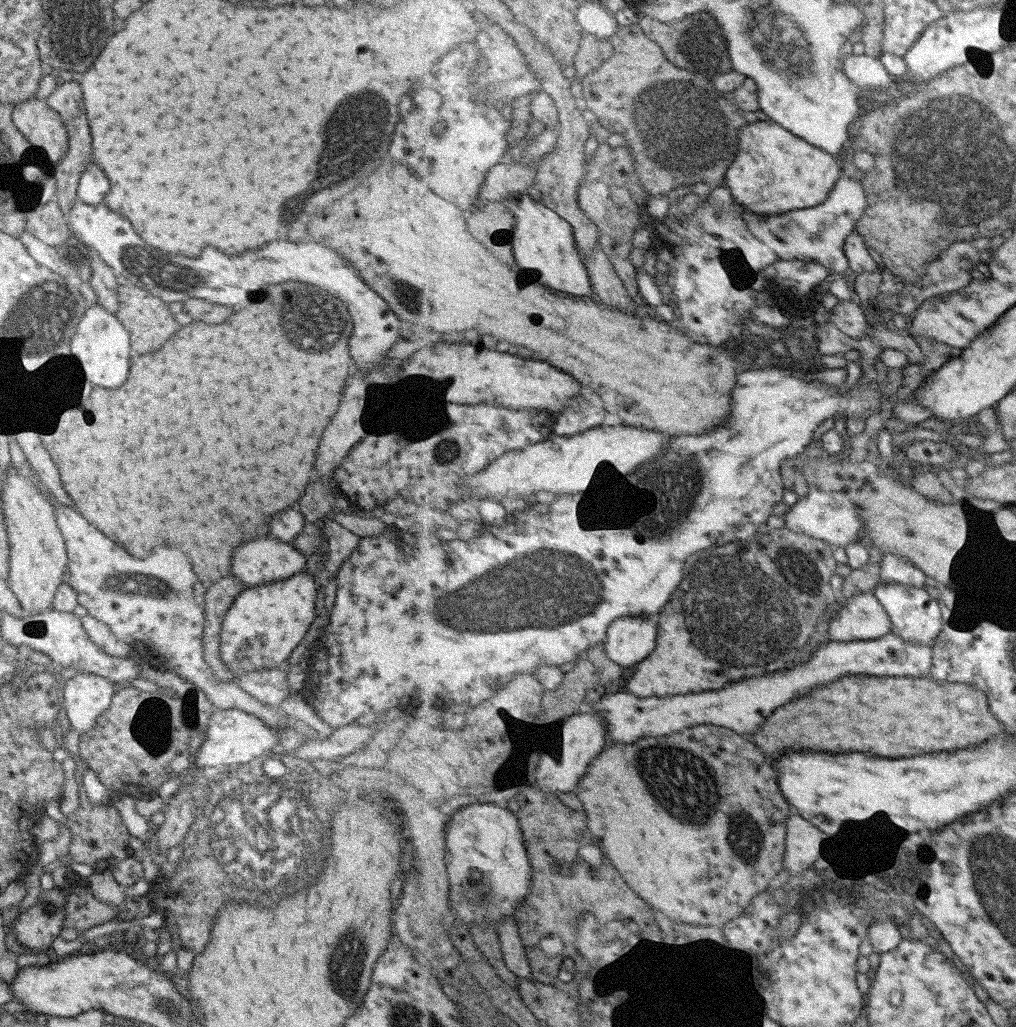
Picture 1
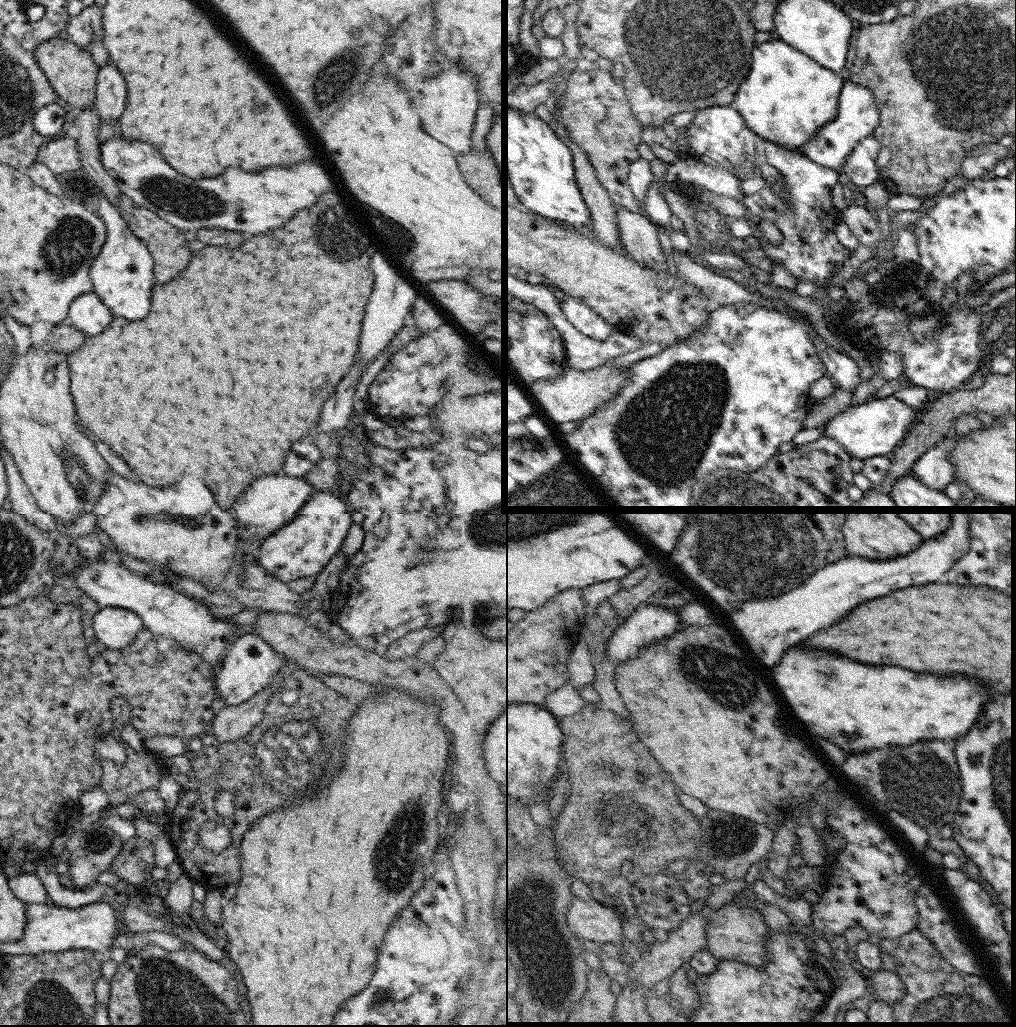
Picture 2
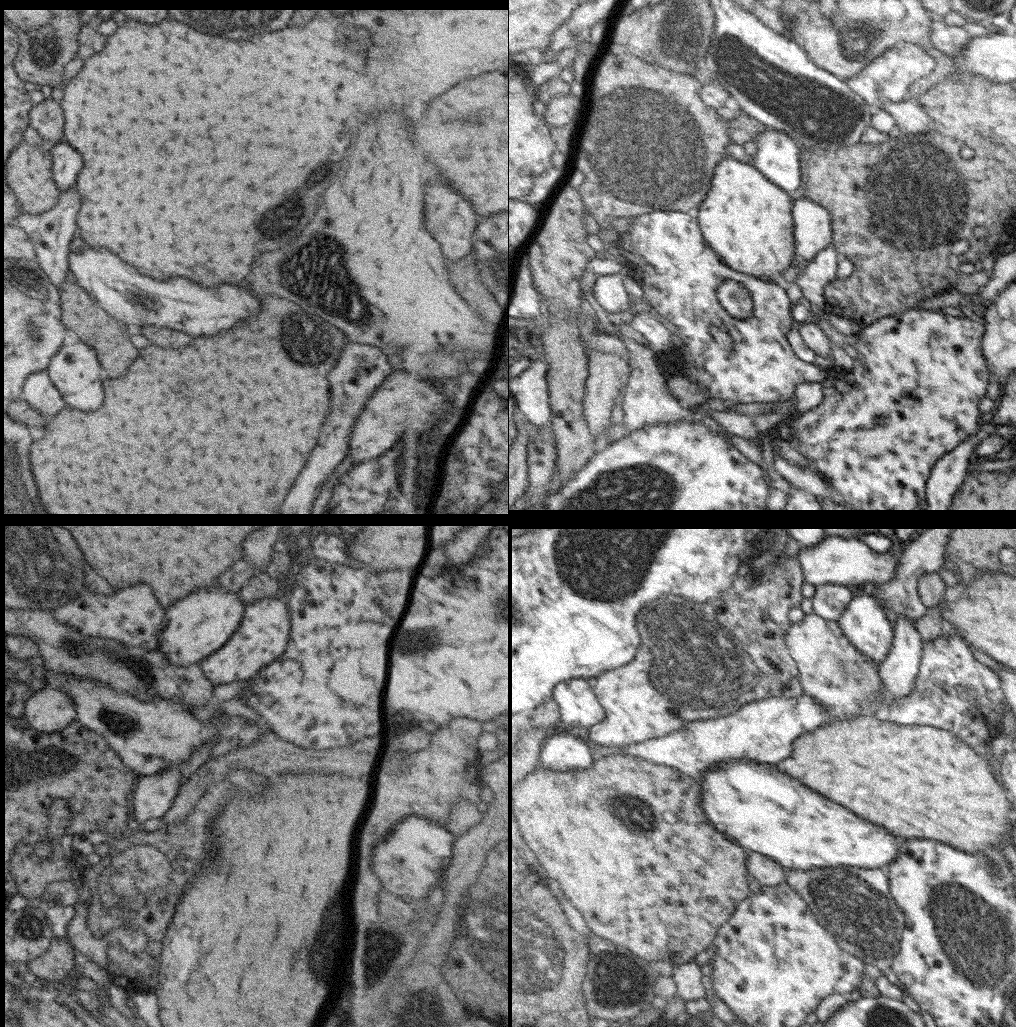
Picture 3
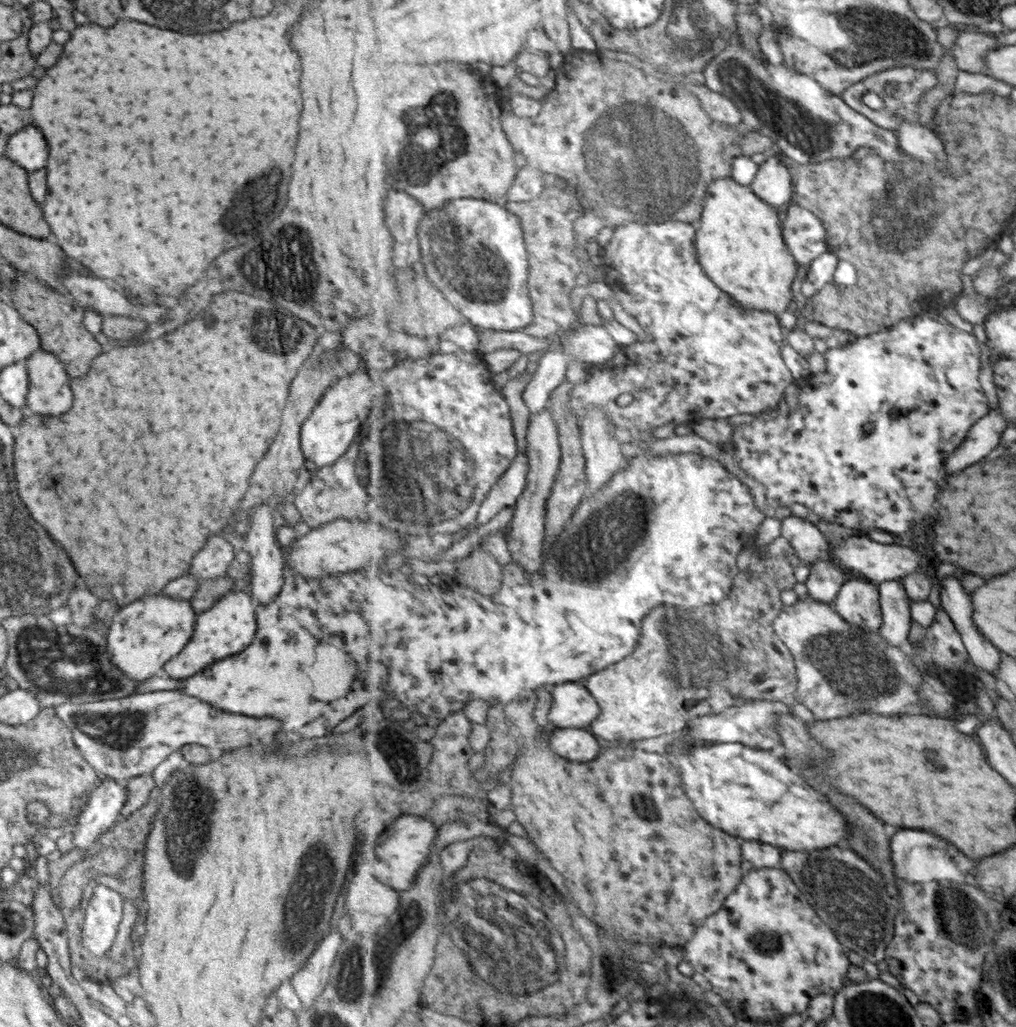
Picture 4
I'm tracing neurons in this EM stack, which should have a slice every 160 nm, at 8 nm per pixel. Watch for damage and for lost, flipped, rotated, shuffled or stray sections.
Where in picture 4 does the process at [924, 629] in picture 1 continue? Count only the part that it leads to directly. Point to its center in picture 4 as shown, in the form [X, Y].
[861, 604]

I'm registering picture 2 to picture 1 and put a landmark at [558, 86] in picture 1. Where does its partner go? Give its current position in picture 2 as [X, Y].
[557, 11]

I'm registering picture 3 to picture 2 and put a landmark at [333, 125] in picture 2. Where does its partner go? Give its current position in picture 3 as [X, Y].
[335, 211]

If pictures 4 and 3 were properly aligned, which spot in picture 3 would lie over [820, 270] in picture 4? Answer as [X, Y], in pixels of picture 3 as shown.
[828, 260]

